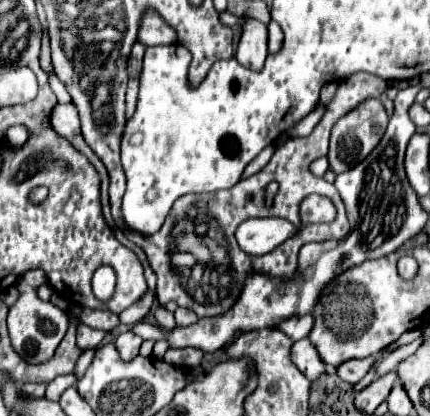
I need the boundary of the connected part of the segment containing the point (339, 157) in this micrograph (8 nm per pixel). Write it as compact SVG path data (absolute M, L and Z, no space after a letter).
M379 99L363 101L363 105L357 105L357 109L351 109L331 129L329 155L327 155L329 167L335 173L343 173L343 171L355 167L359 163L359 159L365 159L375 149L375 145L381 141L385 129L387 129L387 113L385 113L385 107L383 107L383 103Z

